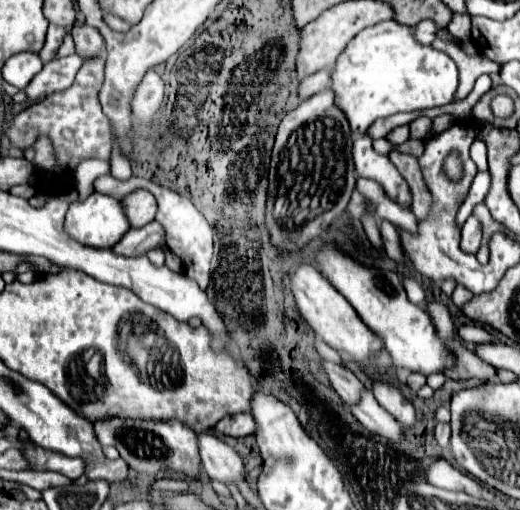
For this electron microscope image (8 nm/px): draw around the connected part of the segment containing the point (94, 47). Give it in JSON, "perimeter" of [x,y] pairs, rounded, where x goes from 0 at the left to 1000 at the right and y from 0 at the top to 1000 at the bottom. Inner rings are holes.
{"perimeter":[[[142,49],[138,53],[138,73],[142,73],[142,84],[146,84],[150,108],[158,108],[162,116],[192,108],[196,96],[200,96],[200,76],[196,76],[196,69],[185,53]]]}

